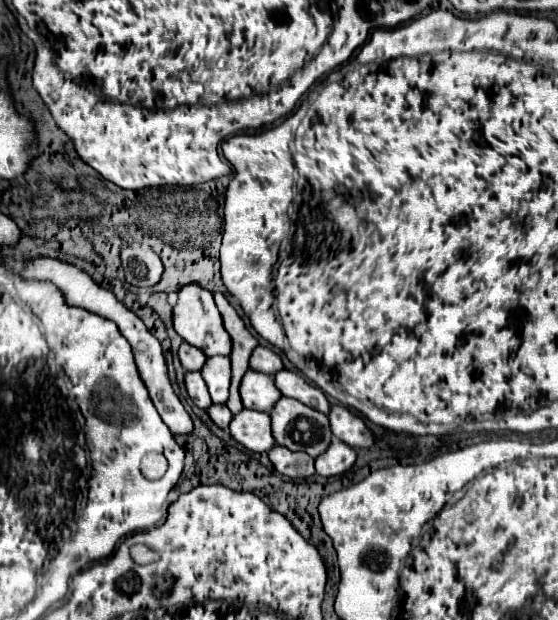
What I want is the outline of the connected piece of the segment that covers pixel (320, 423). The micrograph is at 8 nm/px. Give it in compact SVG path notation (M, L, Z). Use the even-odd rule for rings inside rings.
M282 397L274 409L270 411L270 417L272 417L272 431L274 431L274 439L278 445L284 445L288 447L290 451L304 451L308 453L310 457L318 457L322 455L330 443L332 443L332 431L330 431L330 423L328 423L328 417L296 399L290 399L290 397Z

